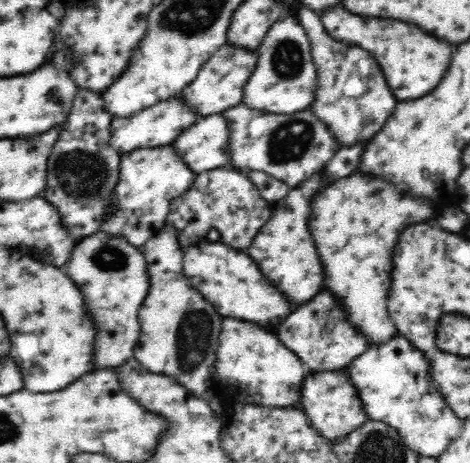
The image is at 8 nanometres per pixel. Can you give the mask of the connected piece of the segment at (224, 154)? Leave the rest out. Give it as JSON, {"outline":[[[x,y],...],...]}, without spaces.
{"outline":[[[223,114],[200,116],[195,125],[192,125],[186,132],[173,142],[175,148],[182,154],[183,160],[190,165],[195,173],[209,171],[211,169],[231,168],[231,130],[229,122]]]}

